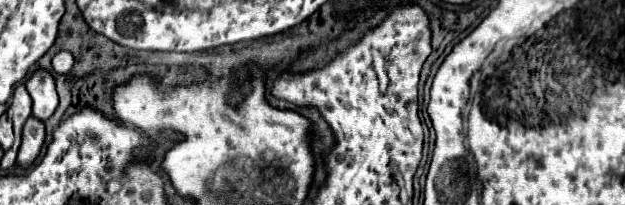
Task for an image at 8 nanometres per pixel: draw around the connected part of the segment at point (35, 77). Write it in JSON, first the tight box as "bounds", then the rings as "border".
{"bounds":[26,69,58,119],"border":[[[38,69],[32,73],[32,77],[26,81],[26,89],[32,97],[32,115],[36,119],[48,119],[56,105],[58,105],[58,95],[56,95],[56,85],[54,77],[46,69]]]}

